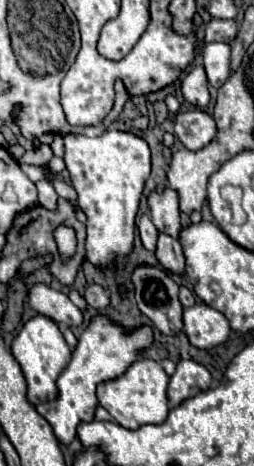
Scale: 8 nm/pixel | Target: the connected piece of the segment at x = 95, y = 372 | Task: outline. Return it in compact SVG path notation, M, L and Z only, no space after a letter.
M96 314L90 320L90 324L86 326L86 330L82 332L82 336L78 340L78 346L72 352L70 364L64 368L64 372L58 378L58 392L60 392L58 398L38 406L38 414L42 414L50 422L58 442L70 444L76 438L76 426L80 422L94 420L94 410L98 406L96 386L104 380L122 376L126 372L126 368L144 350L148 350L152 346L152 342L154 342L154 336L152 336L150 326L138 326L132 330L124 330L124 326L112 322L104 314Z

